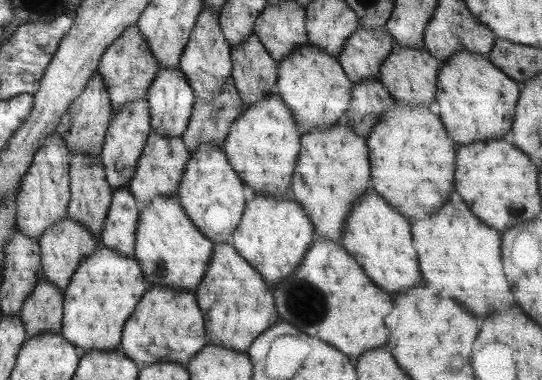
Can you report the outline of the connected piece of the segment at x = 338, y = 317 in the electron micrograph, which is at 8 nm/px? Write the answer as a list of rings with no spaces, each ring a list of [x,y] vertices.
[[[314,238],[308,251],[304,253],[300,266],[296,267],[296,271],[282,281],[278,281],[274,287],[270,288],[270,291],[273,294],[273,303],[280,320],[290,322],[294,328],[302,330],[304,334],[330,342],[330,346],[334,346],[336,350],[346,354],[350,358],[350,362],[354,362],[358,358],[358,354],[362,354],[374,346],[382,346],[388,338],[388,330],[384,328],[384,316],[388,312],[392,312],[392,308],[394,308],[392,296],[395,293],[378,290],[370,282],[370,278],[364,276],[364,272],[354,262],[354,258],[350,258],[350,254],[344,252],[342,245],[334,243],[330,239]]]

